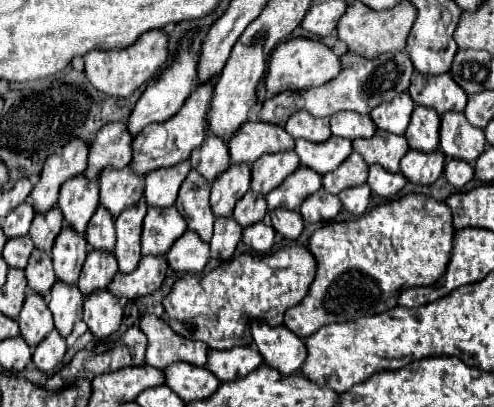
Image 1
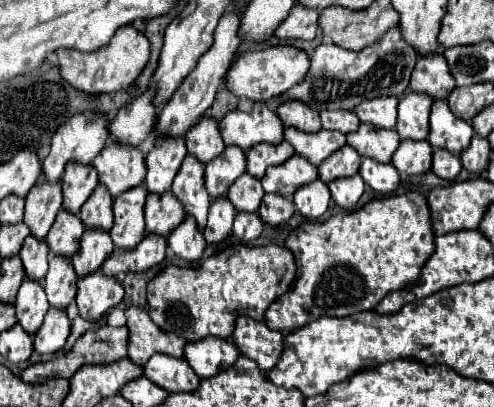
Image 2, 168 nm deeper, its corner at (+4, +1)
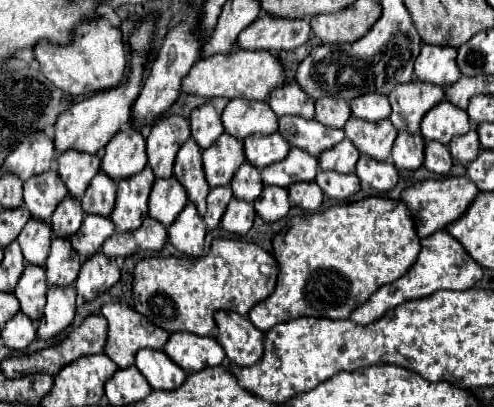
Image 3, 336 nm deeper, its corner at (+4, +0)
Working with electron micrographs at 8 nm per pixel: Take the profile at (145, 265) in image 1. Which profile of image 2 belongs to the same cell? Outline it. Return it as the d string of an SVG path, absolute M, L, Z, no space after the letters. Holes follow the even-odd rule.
M147 235L135 249L123 251L115 249L111 253L111 259L107 259L101 267L101 271L109 277L121 279L127 273L145 273L151 267L159 265L165 259L167 239L161 235Z

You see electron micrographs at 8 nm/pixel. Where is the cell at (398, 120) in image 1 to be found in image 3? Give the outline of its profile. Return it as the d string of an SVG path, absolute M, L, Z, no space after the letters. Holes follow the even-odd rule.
M359 96L359 100L351 100L351 116L369 120L369 122L379 122L383 118L389 118L391 106L387 96Z

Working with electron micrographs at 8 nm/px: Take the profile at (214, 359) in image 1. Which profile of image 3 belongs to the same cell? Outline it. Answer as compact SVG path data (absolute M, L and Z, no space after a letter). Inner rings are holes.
M189 332L169 334L163 352L187 374L199 372L207 366L219 366L225 360L225 352L215 338L203 338Z

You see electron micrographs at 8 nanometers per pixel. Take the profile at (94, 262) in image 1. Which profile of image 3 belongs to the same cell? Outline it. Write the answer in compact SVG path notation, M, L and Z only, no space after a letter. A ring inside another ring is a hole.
M85 216L83 228L79 228L79 232L75 232L75 236L71 236L71 244L81 256L87 258L87 256L93 256L95 252L99 252L103 242L113 232L115 232L115 228L113 228L109 216Z

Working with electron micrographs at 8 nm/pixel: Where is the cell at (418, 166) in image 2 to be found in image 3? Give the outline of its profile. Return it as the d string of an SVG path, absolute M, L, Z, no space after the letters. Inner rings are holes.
M399 132L393 144L393 162L399 170L417 170L425 158L425 140L419 132Z

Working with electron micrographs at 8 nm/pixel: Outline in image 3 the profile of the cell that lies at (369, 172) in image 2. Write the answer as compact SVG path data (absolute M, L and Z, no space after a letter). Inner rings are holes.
M361 156L357 164L357 176L361 182L367 182L371 188L379 192L387 192L397 184L397 168L393 162L371 160L371 156Z

